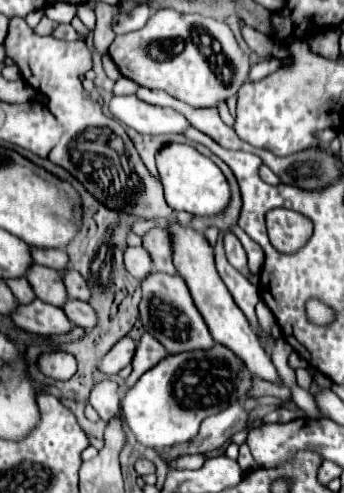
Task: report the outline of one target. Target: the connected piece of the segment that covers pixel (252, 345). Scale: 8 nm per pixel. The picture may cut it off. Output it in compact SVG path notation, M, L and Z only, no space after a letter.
M172 220L168 222L168 228L172 232L172 244L174 244L174 266L176 266L178 274L186 280L186 284L190 288L190 294L194 298L194 304L200 310L200 314L202 314L214 342L218 342L222 346L228 346L234 354L238 354L238 358L242 358L244 366L250 370L252 376L262 378L262 380L272 382L272 384L282 384L282 378L278 376L278 370L272 364L270 354L264 350L264 346L258 340L256 332L250 328L246 316L234 304L228 288L224 286L222 278L218 276L216 266L214 266L214 254L212 254L210 244L206 242L206 238L200 232L192 230L192 228L178 226Z

